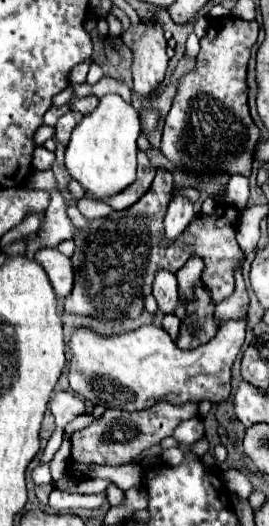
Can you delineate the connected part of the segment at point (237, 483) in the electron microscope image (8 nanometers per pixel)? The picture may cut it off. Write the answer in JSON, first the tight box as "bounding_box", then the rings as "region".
{"bounding_box":[222,468,252,500],"region":[[[234,468],[226,470],[226,472],[222,474],[222,480],[224,480],[224,484],[226,484],[228,490],[232,490],[232,492],[236,492],[240,498],[248,500],[250,492],[252,492],[252,484],[248,482],[248,478],[246,478],[240,470],[234,470]]]}

